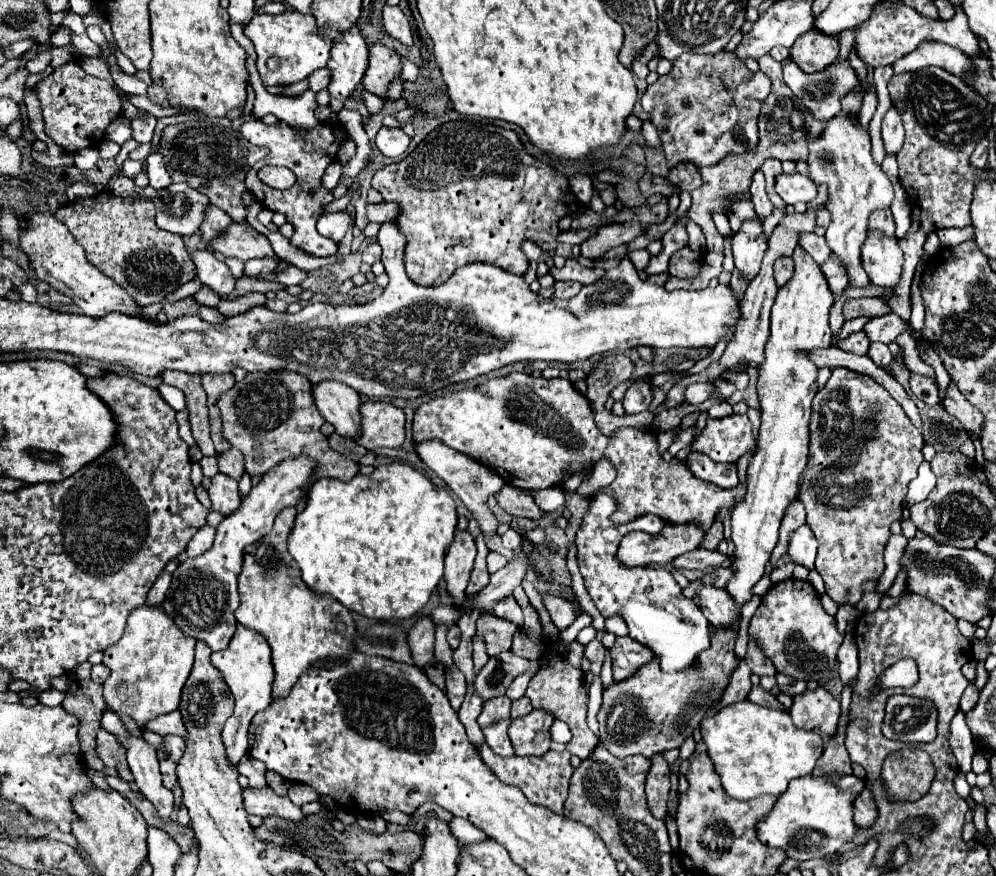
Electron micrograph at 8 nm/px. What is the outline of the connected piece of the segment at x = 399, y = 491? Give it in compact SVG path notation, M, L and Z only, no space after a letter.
M386 464L386 466L378 466L370 476L362 476L358 474L356 478L352 478L350 482L342 482L342 480L336 480L336 478L320 478L312 484L312 490L308 494L308 502L306 502L306 508L296 516L296 522L294 522L294 530L288 538L288 550L292 554L292 558L296 560L300 572L302 572L302 580L306 582L306 586L314 592L314 594L326 594L326 596L332 596L334 600L338 600L340 604L344 604L348 610L352 612L358 612L366 618L372 618L372 620L392 620L392 618L410 618L414 616L416 612L420 612L432 592L436 590L442 574L444 574L444 556L448 552L448 546L452 542L452 536L454 536L454 530L456 530L456 508L454 508L454 500L450 498L450 494L432 484L424 474L420 474L418 470L414 470L412 466L406 466L406 464Z

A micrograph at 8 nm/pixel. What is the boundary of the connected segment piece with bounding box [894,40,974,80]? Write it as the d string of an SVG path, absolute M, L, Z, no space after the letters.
M924 40L916 52L910 52L908 56L896 60L894 64L894 74L900 72L914 72L926 66L938 66L948 70L950 74L964 76L970 80L974 76L974 64L968 56L964 56L960 50L946 46L946 44L936 44L934 40Z

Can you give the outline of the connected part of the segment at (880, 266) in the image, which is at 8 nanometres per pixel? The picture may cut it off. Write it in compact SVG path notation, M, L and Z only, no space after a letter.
M868 232L862 246L862 264L872 284L884 290L894 288L902 276L902 262L896 238L880 236L880 232Z

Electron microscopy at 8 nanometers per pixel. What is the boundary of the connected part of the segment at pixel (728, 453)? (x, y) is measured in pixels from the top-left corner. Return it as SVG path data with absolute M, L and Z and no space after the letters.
M748 416L708 418L704 430L696 436L690 452L702 452L716 462L736 462L744 452L754 450L756 440L752 436L752 424Z

